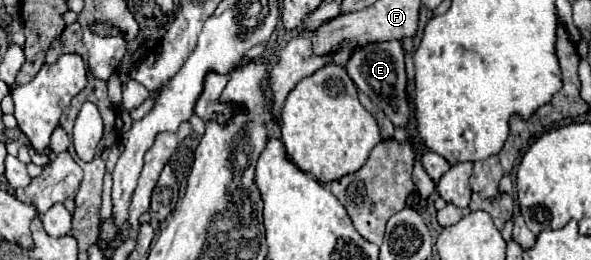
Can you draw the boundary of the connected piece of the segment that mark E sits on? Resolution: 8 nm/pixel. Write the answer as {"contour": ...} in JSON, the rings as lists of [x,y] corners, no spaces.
{"contour":[[[388,40],[388,42],[368,42],[366,46],[358,46],[346,64],[348,76],[356,82],[358,90],[370,96],[370,100],[386,114],[386,118],[396,128],[406,128],[412,116],[412,106],[406,94],[406,72],[404,72],[404,44],[402,40]]]}

